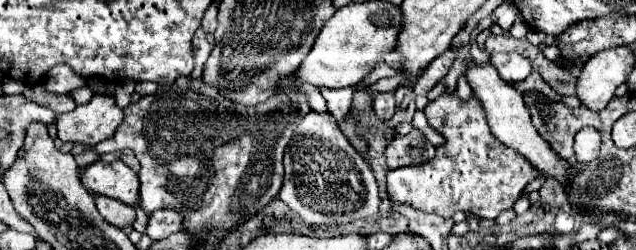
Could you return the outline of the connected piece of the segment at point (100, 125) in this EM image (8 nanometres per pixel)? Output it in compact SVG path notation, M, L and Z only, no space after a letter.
M93 94L91 102L57 116L57 136L63 142L83 142L85 146L93 146L111 138L121 122L123 110L117 106L115 98Z

